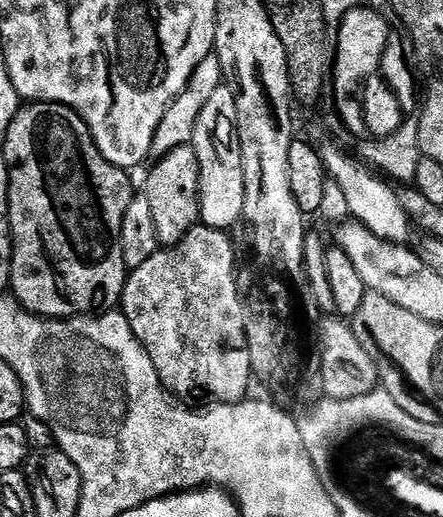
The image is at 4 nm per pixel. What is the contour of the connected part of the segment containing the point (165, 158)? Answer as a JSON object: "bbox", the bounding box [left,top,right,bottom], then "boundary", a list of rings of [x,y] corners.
{"bbox":[145,144,200,245],"boundary":[[[191,144],[160,155],[155,169],[147,176],[145,196],[153,210],[153,222],[160,245],[176,244],[188,230],[200,223],[198,158]]]}

